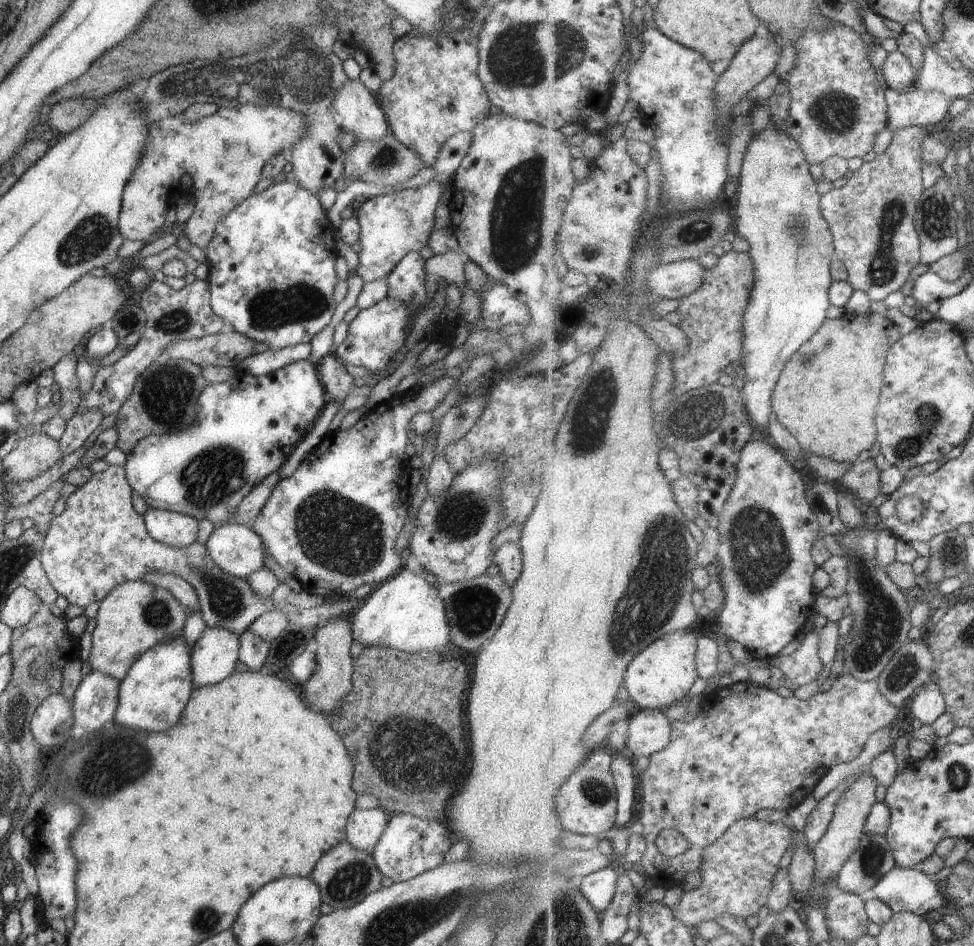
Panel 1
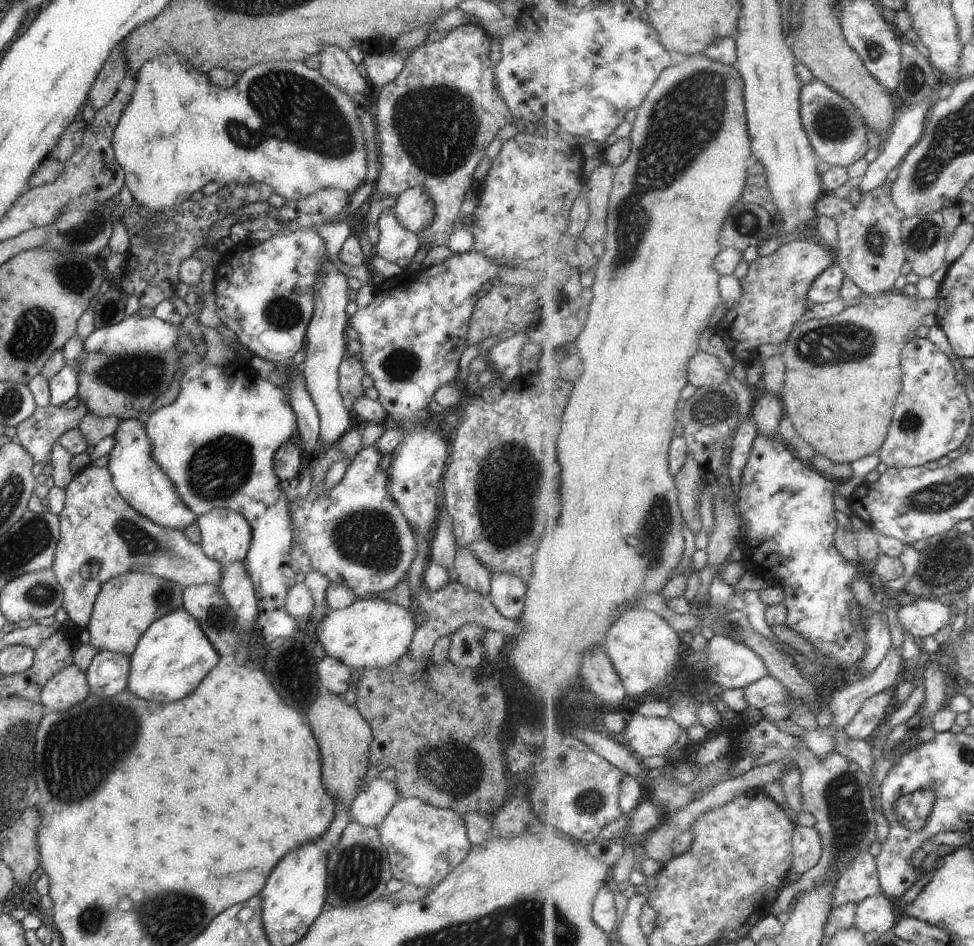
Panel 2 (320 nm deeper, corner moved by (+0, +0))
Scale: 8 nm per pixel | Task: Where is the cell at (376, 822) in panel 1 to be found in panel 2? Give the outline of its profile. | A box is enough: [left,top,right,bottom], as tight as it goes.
[349,778,398,827]

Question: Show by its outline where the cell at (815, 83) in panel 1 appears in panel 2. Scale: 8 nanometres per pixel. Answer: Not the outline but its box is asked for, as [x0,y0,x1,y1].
[801,78,870,168]

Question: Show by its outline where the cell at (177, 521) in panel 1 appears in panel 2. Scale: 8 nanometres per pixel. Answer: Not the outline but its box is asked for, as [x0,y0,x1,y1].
[106,419,197,531]

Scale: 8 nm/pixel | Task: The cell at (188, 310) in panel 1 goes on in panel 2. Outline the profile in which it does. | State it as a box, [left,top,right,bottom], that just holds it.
[14,396,86,463]

